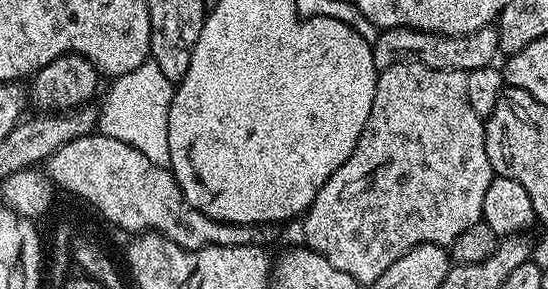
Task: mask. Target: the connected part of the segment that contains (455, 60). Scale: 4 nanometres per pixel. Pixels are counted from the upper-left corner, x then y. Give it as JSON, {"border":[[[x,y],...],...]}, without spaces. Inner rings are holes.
{"border":[[[494,27],[477,29],[461,37],[443,37],[437,33],[425,33],[422,29],[384,29],[380,39],[372,46],[374,65],[380,71],[401,61],[421,61],[433,69],[461,69],[469,71],[491,64],[499,56],[498,30]]]}

